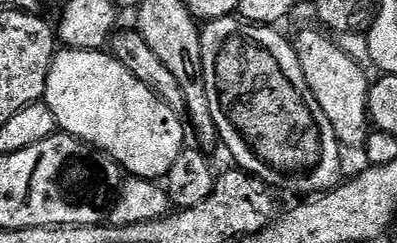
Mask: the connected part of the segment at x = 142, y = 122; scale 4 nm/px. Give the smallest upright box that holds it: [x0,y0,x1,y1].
[43,48,187,181]

